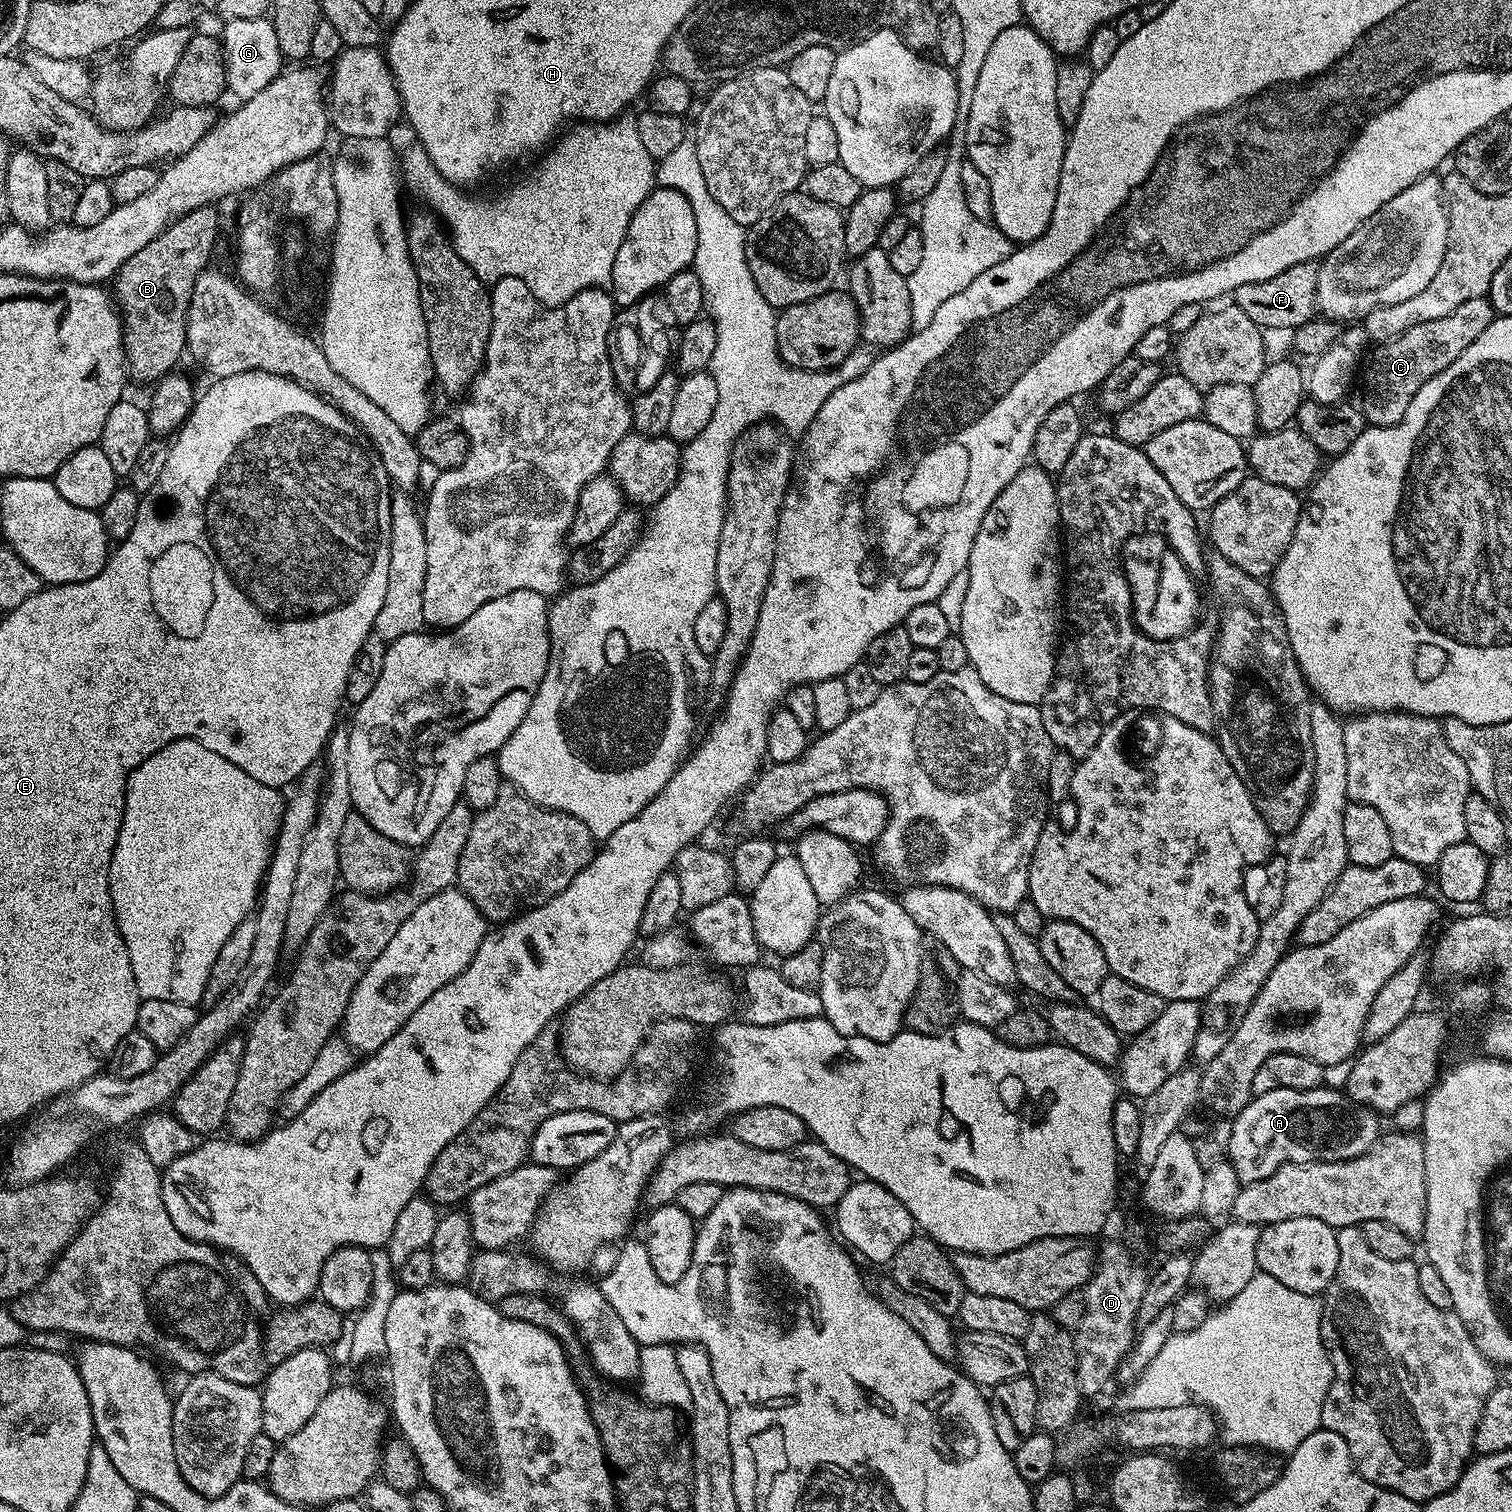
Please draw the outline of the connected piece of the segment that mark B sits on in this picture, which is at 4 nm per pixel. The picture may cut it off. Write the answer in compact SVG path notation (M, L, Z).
M215 207L190 210L158 238L146 242L134 258L116 271L114 299L120 309L124 325L124 358L127 371L136 380L149 386L169 375L180 359L185 358L187 342L187 314L194 294L196 277L213 262L216 235L220 220Z

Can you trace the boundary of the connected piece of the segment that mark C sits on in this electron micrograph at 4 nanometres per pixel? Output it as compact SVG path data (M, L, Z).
M1487 296L1470 298L1470 302L1462 302L1462 306L1446 314L1446 318L1434 318L1434 322L1410 326L1410 330L1406 330L1401 336L1395 336L1393 340L1383 341L1379 346L1373 347L1376 349L1371 349L1358 384L1358 407L1364 413L1365 421L1374 428L1390 428L1399 424L1414 394L1418 394L1418 390L1422 390L1422 386L1426 386L1430 378L1442 374L1442 370L1446 370L1450 362L1462 358L1462 350L1466 350L1466 346L1470 346L1474 338L1482 338L1482 330L1493 327L1496 319L1496 311Z

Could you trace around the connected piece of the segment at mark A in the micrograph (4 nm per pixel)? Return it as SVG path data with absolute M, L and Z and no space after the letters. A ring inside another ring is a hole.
M1321 1086L1314 1090L1270 1090L1270 1094L1262 1094L1261 1096L1252 1096L1248 1104L1238 1115L1231 1121L1232 1133L1226 1137L1226 1156L1237 1171L1241 1185L1250 1182L1258 1182L1262 1178L1266 1178L1270 1174L1274 1174L1274 1170L1281 1168L1283 1164L1315 1164L1317 1160L1325 1160L1326 1162L1338 1162L1339 1160L1349 1160L1350 1158L1358 1158L1366 1150L1370 1150L1376 1145L1376 1141L1382 1135L1382 1127L1380 1128L1381 1117L1373 1112L1371 1108L1367 1108L1365 1104L1355 1104L1351 1098L1343 1091L1335 1092L1329 1086Z

